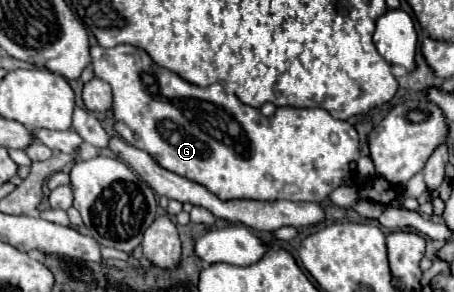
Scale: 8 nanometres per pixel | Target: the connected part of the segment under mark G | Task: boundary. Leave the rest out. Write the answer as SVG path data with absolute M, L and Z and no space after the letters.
M133 45L105 49L91 47L93 73L113 89L113 129L129 145L147 151L163 169L205 185L221 199L259 199L259 201L311 201L323 203L349 173L349 163L359 159L359 133L351 121L331 117L327 109L277 107L275 115L265 117L257 107L245 105L221 83L199 87L187 83L177 73L161 69L153 59Z

